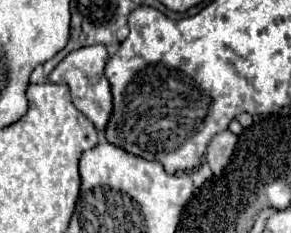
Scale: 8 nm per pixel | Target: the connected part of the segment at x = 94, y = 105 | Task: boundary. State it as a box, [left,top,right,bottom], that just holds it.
[49,45,113,131]

